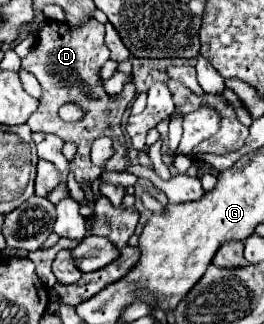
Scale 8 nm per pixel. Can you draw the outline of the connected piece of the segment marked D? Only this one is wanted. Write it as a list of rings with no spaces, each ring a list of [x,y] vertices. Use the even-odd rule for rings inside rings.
[[[92,19],[90,23],[86,23],[78,29],[72,29],[68,23],[48,21],[44,25],[44,29],[40,31],[32,51],[22,59],[22,69],[32,73],[42,85],[40,105],[38,105],[36,113],[28,119],[28,125],[32,131],[54,133],[62,141],[72,141],[76,145],[76,155],[74,155],[70,167],[72,167],[78,183],[94,181],[104,173],[104,169],[94,167],[90,161],[90,145],[98,137],[104,137],[104,135],[110,137],[114,141],[114,149],[116,149],[116,155],[106,163],[106,171],[122,173],[130,165],[128,147],[126,147],[126,139],[122,135],[120,119],[122,119],[128,103],[134,99],[136,89],[132,83],[128,83],[120,95],[116,95],[116,97],[106,95],[102,81],[98,77],[98,71],[108,59],[110,59],[110,51],[104,45],[104,25],[98,23],[96,19]],[[68,101],[78,103],[86,111],[86,117],[82,121],[64,123],[58,117],[58,109]]]

